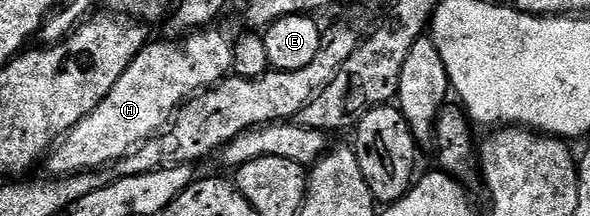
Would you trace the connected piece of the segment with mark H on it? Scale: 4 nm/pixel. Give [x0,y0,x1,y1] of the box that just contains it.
[46,28,235,175]

